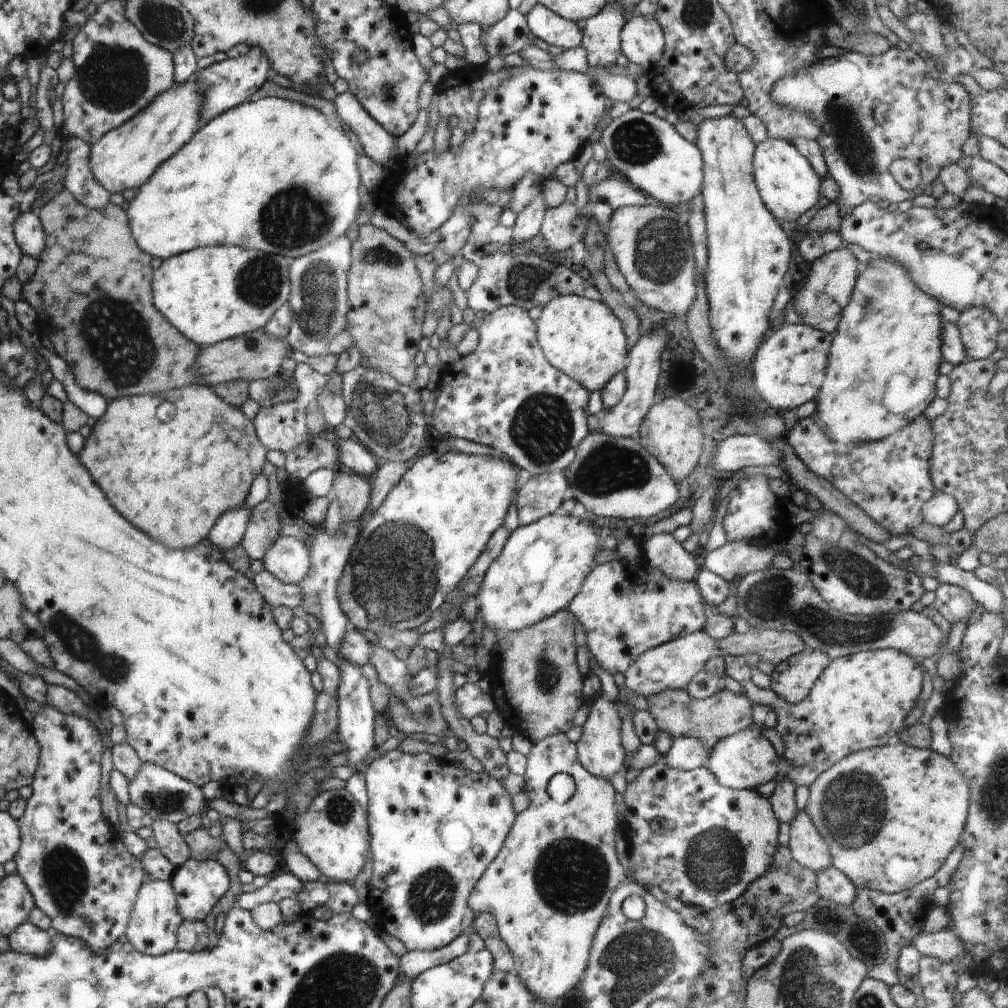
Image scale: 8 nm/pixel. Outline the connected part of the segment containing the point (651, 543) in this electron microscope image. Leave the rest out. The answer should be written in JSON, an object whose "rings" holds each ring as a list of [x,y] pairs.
{"rings":[[[673,533],[654,534],[642,546],[643,557],[673,579],[692,581],[700,569],[693,554],[682,547]]]}

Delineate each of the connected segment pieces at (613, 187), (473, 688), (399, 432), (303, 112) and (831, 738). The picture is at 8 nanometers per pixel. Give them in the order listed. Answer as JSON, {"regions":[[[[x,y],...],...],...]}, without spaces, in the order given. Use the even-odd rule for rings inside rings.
{"regions":[[[[616,173],[589,191],[589,198],[590,204],[608,202],[614,211],[623,206],[660,205],[656,199],[644,195],[643,191],[634,188],[626,178],[622,178]]],[[[465,684],[455,692],[454,702],[459,709],[460,716],[466,720],[472,720],[474,716],[482,712],[492,712],[495,710],[492,694],[486,694],[478,687],[478,684]]],[[[362,365],[345,372],[342,378],[341,395],[348,407],[343,424],[352,430],[353,438],[380,462],[412,462],[430,432],[429,413],[422,408],[420,390]]],[[[264,97],[257,101],[246,101],[208,120],[205,126],[176,155],[172,155],[153,172],[152,178],[138,189],[138,193],[131,202],[126,203],[125,211],[128,213],[129,224],[132,226],[133,239],[137,241],[142,250],[162,260],[198,247],[218,244],[256,248],[256,250],[262,250],[262,252],[271,255],[280,255],[290,260],[308,254],[321,246],[330,244],[336,238],[344,236],[347,228],[355,222],[355,218],[360,212],[358,187],[361,184],[361,178],[357,165],[358,155],[356,148],[346,137],[344,126],[330,123],[330,120],[327,120],[311,106],[304,106],[296,101],[279,99],[278,97]]],[[[896,649],[871,650],[832,659],[818,677],[808,696],[799,703],[790,704],[771,688],[761,689],[751,680],[742,681],[744,694],[754,705],[768,706],[777,714],[775,729],[784,742],[782,758],[788,762],[787,777],[796,785],[810,788],[811,784],[839,760],[849,754],[869,748],[881,747],[898,740],[906,726],[906,716],[916,705],[922,690],[924,667],[917,659]]]]}

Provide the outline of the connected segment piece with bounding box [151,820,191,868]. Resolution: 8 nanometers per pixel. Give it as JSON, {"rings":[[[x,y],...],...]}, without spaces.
{"rings":[[[153,820],[151,826],[157,847],[176,868],[191,858],[190,849],[177,824],[167,820]]]}

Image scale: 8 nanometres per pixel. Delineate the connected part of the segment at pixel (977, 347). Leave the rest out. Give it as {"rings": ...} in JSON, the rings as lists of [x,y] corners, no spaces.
{"rings":[[[972,307],[959,315],[956,325],[966,354],[973,359],[988,359],[997,349],[998,319],[984,307]]]}

